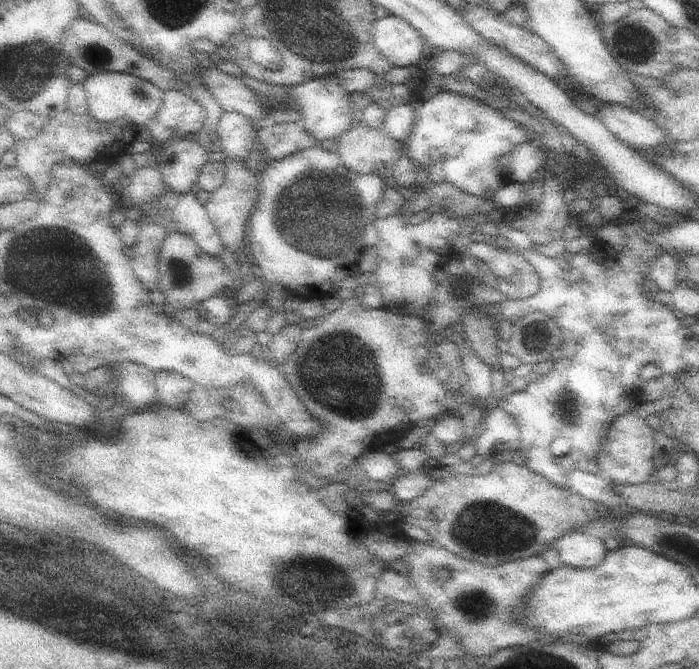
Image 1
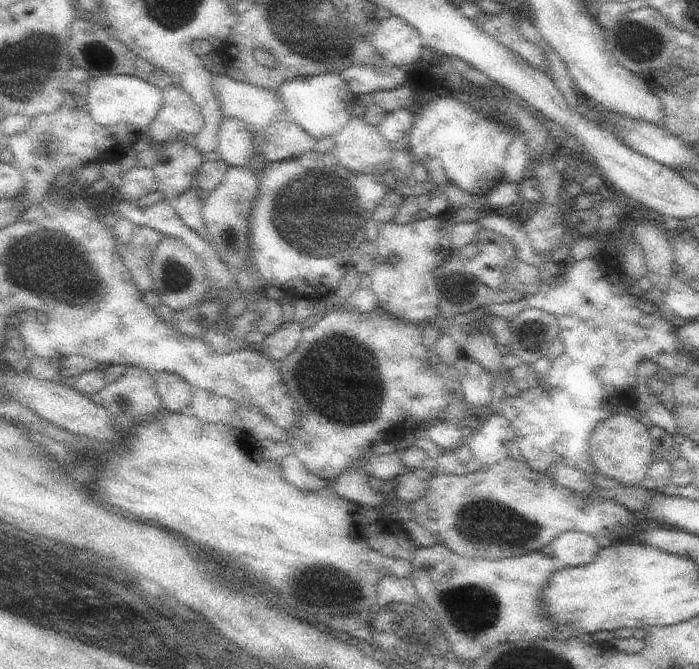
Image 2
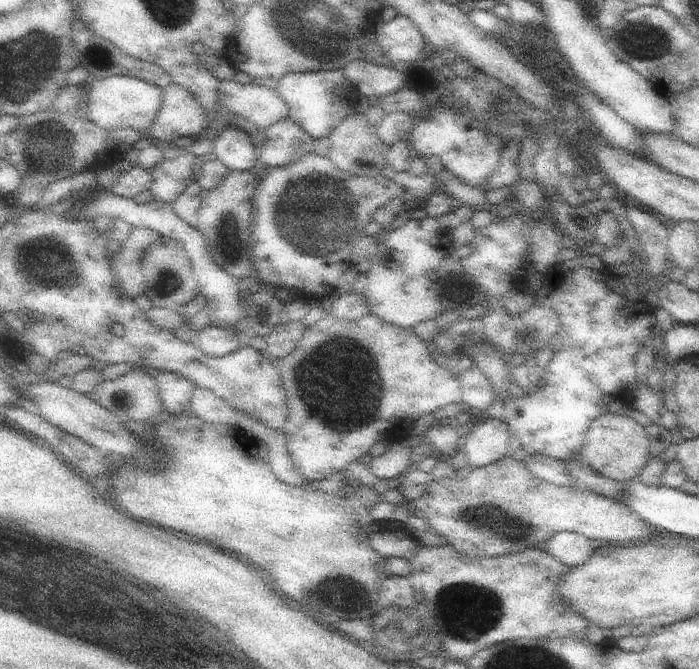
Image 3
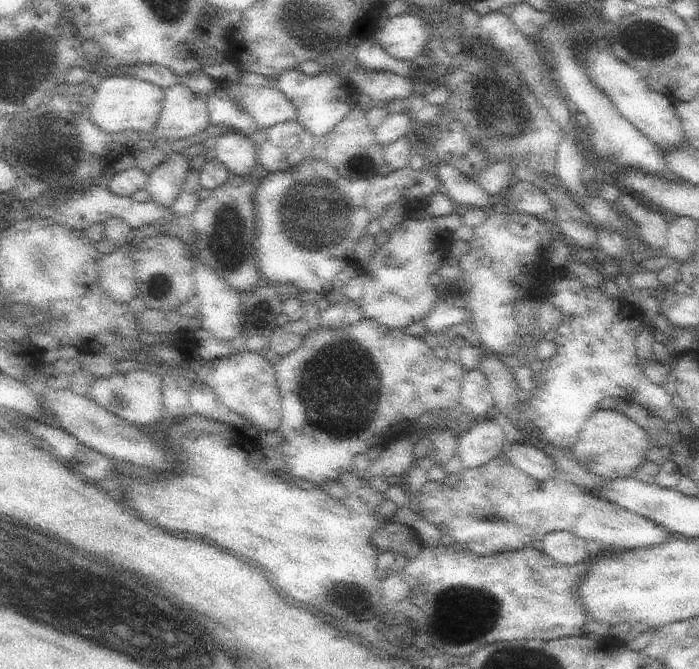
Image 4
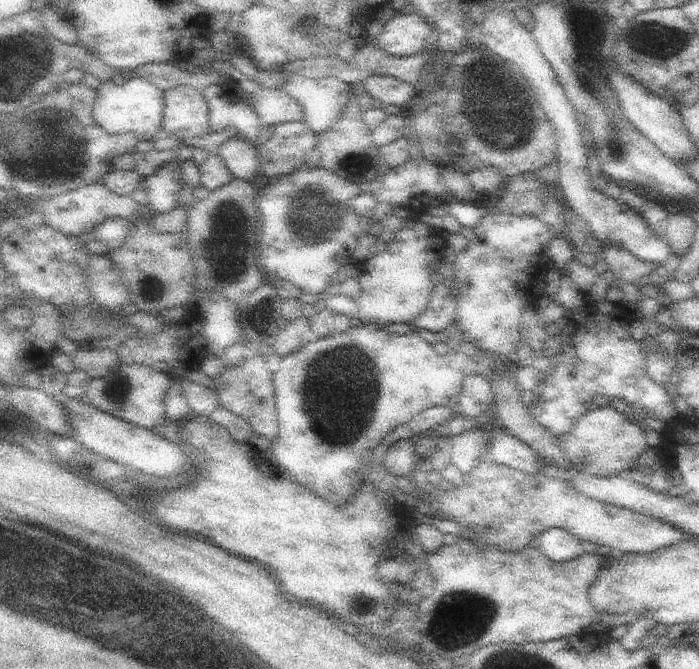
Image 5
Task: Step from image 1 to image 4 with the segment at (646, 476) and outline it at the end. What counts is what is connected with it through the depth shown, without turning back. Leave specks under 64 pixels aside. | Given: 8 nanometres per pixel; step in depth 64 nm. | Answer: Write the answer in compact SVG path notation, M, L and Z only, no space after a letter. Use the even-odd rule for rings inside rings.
M600 409L586 420L585 427L580 432L578 442L571 450L580 460L580 464L606 479L630 478L640 470L647 461L651 442L647 430L633 422L623 411Z

